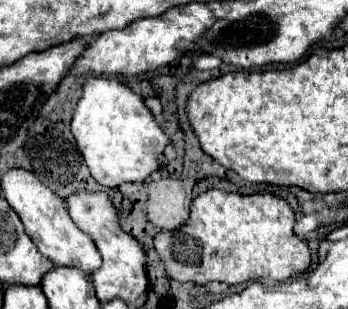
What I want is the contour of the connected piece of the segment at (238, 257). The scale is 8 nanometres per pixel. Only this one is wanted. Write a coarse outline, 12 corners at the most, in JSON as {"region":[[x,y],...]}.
{"region":[[200,193],[154,247],[170,279],[286,281],[312,263],[270,193]]}

